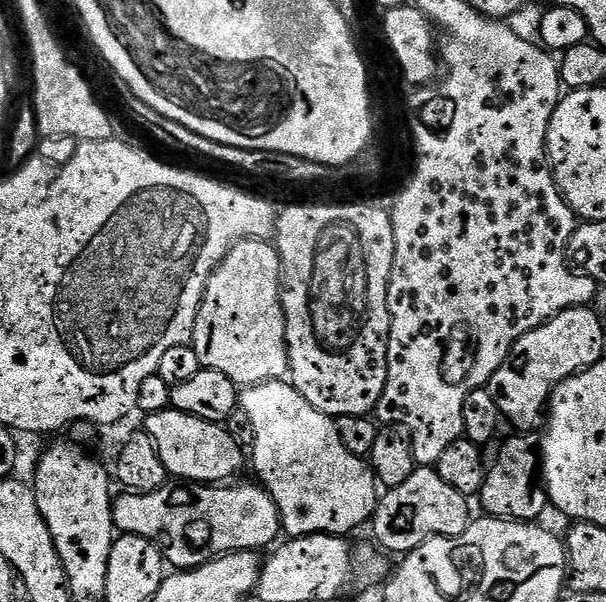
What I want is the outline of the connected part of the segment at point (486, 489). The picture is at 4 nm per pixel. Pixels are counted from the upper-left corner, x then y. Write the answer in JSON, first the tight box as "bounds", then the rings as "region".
{"bounds":[480,435,548,523],"region":[[[518,435],[500,443],[493,448],[494,456],[486,459],[486,476],[480,492],[482,507],[486,510],[483,512],[491,519],[513,519],[515,523],[541,520],[541,515],[548,511],[548,500],[540,478],[540,455],[535,444],[533,447]]]}

